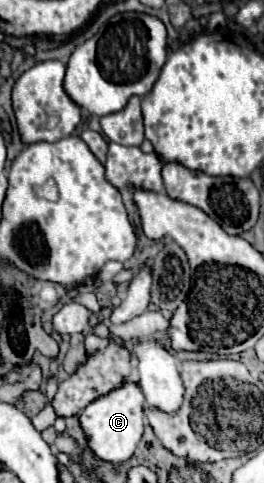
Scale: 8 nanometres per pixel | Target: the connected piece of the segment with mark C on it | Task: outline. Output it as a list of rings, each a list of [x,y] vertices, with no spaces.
[[[126,380],[122,386],[110,390],[108,394],[92,400],[84,412],[80,414],[80,424],[88,434],[88,446],[100,460],[108,460],[112,464],[122,464],[128,460],[144,432],[144,394],[140,386],[132,380]]]

